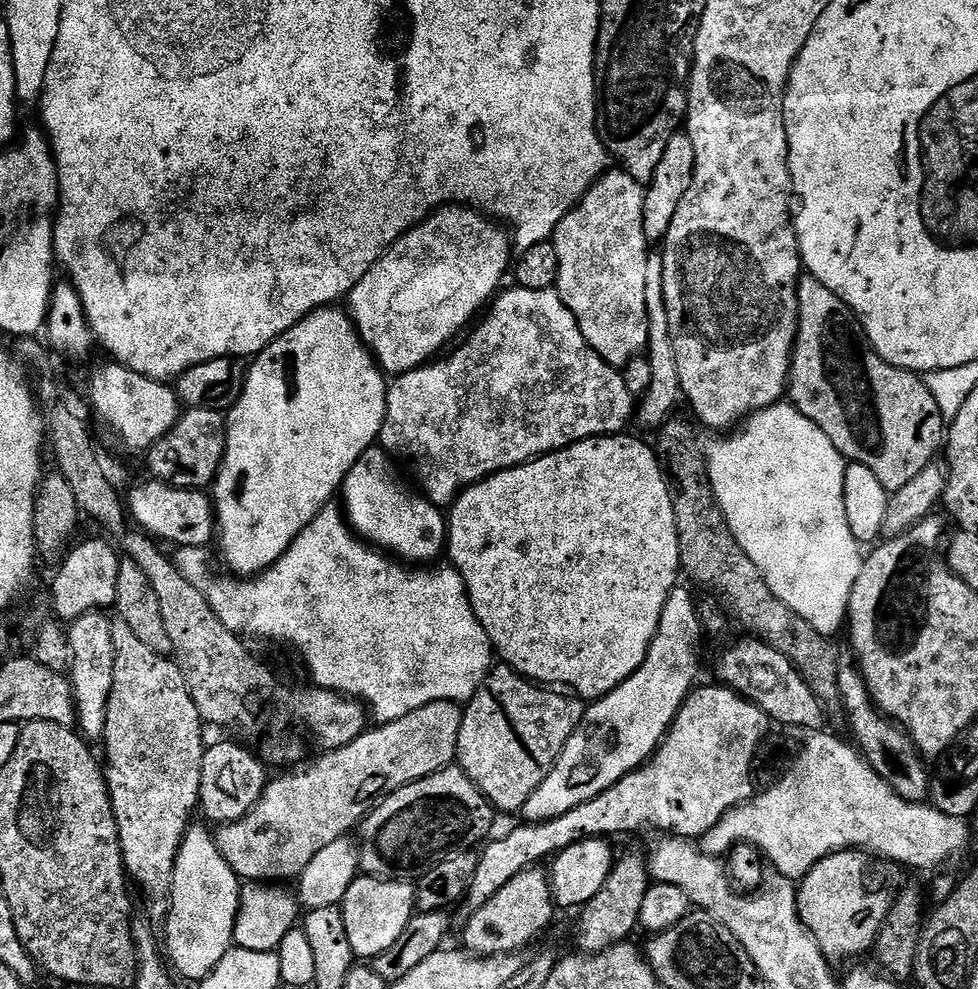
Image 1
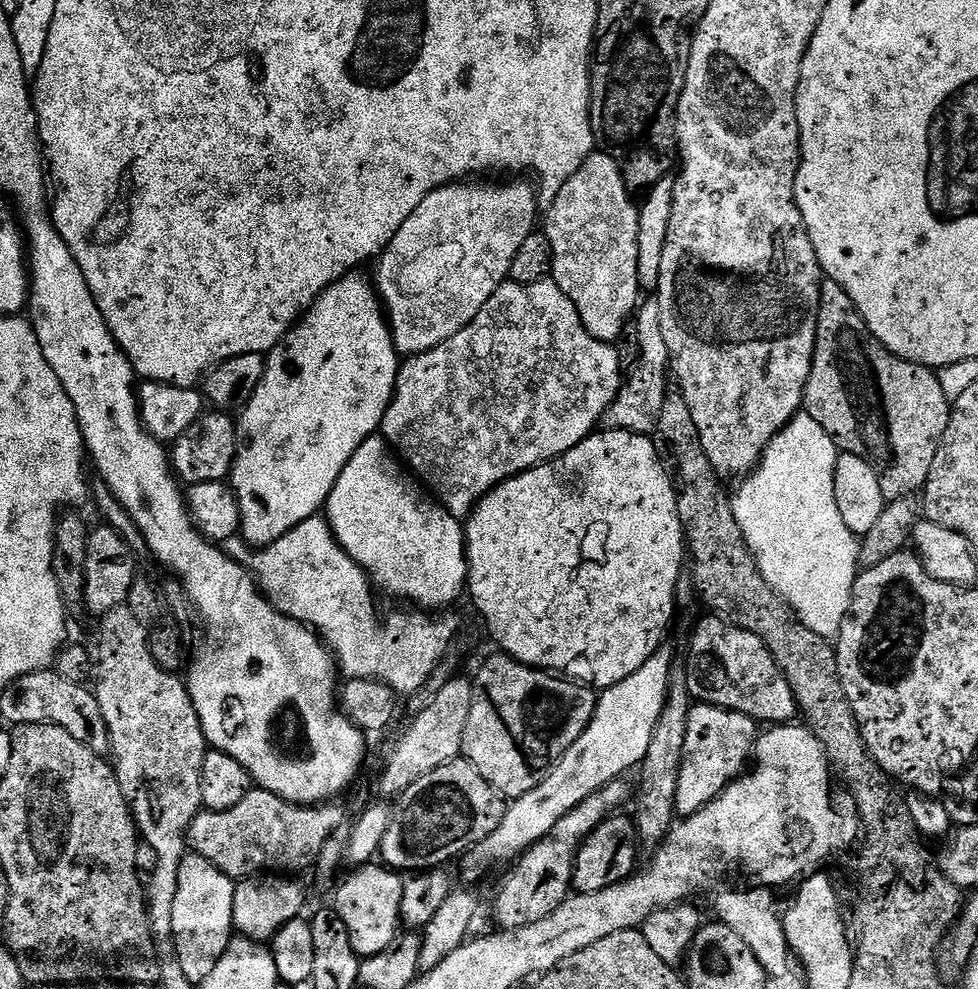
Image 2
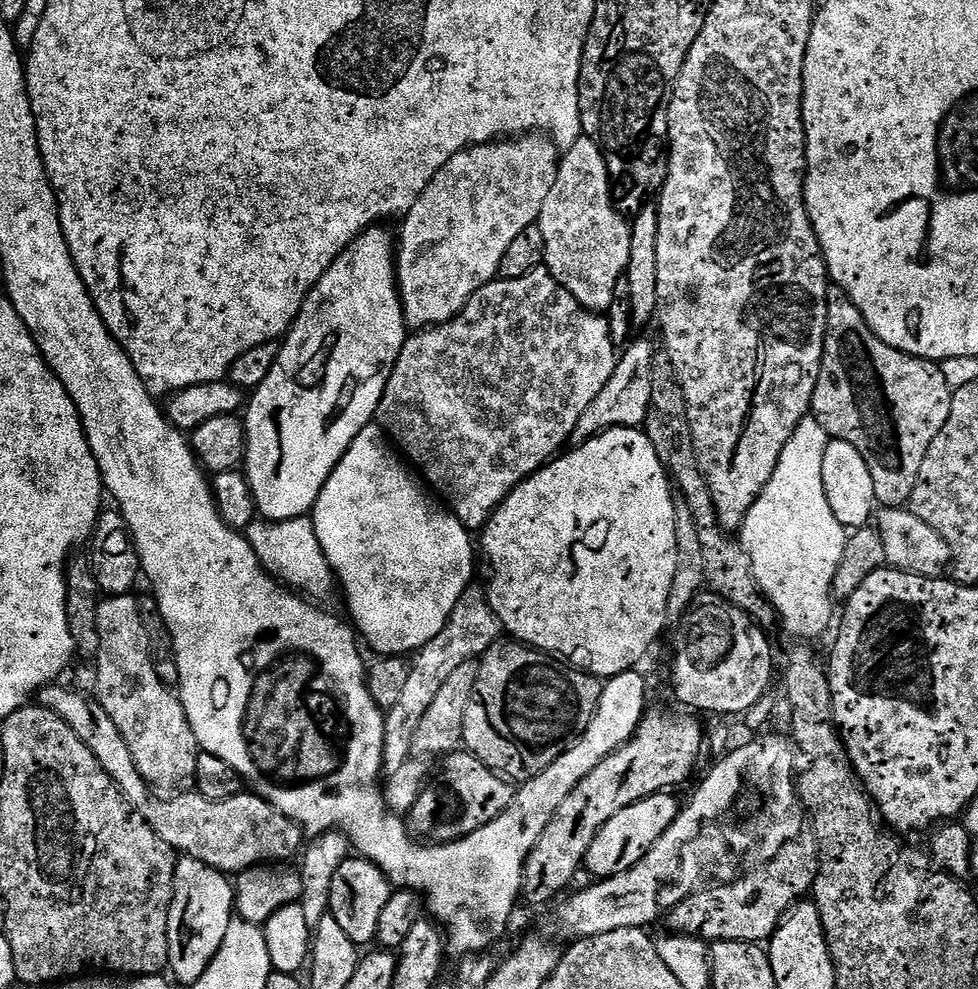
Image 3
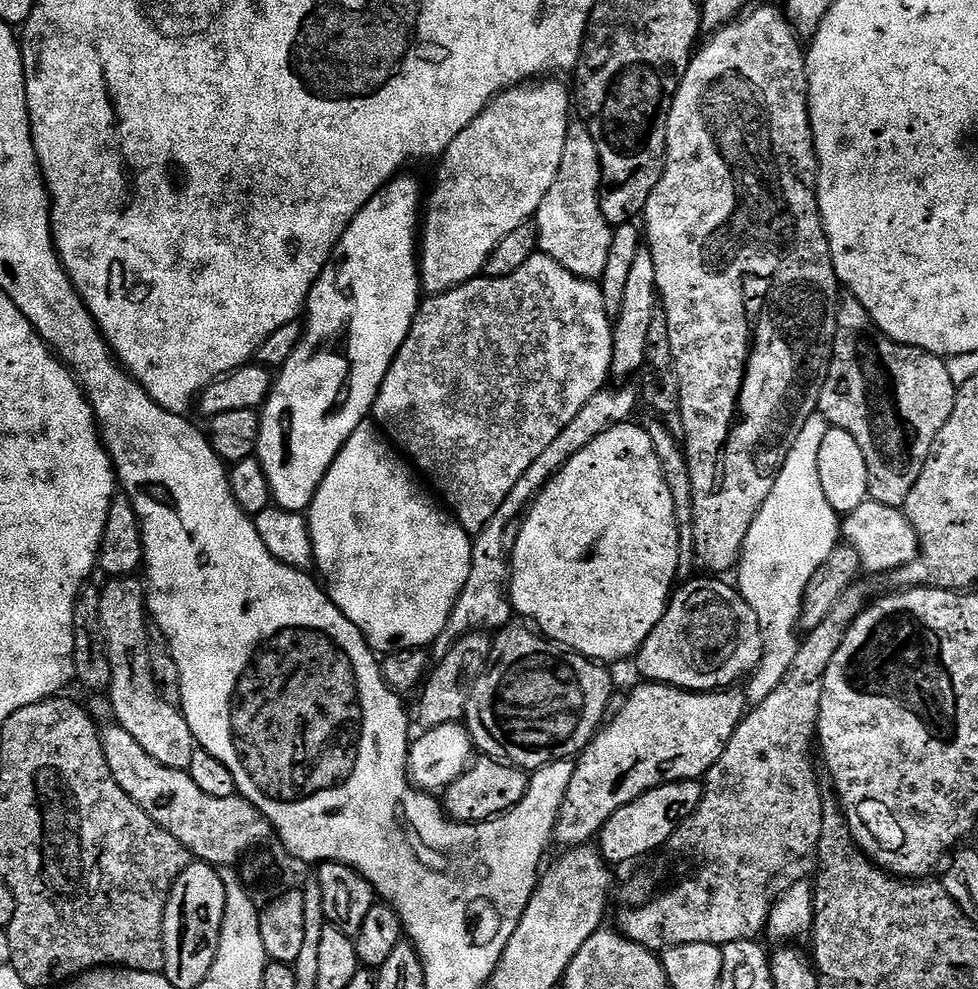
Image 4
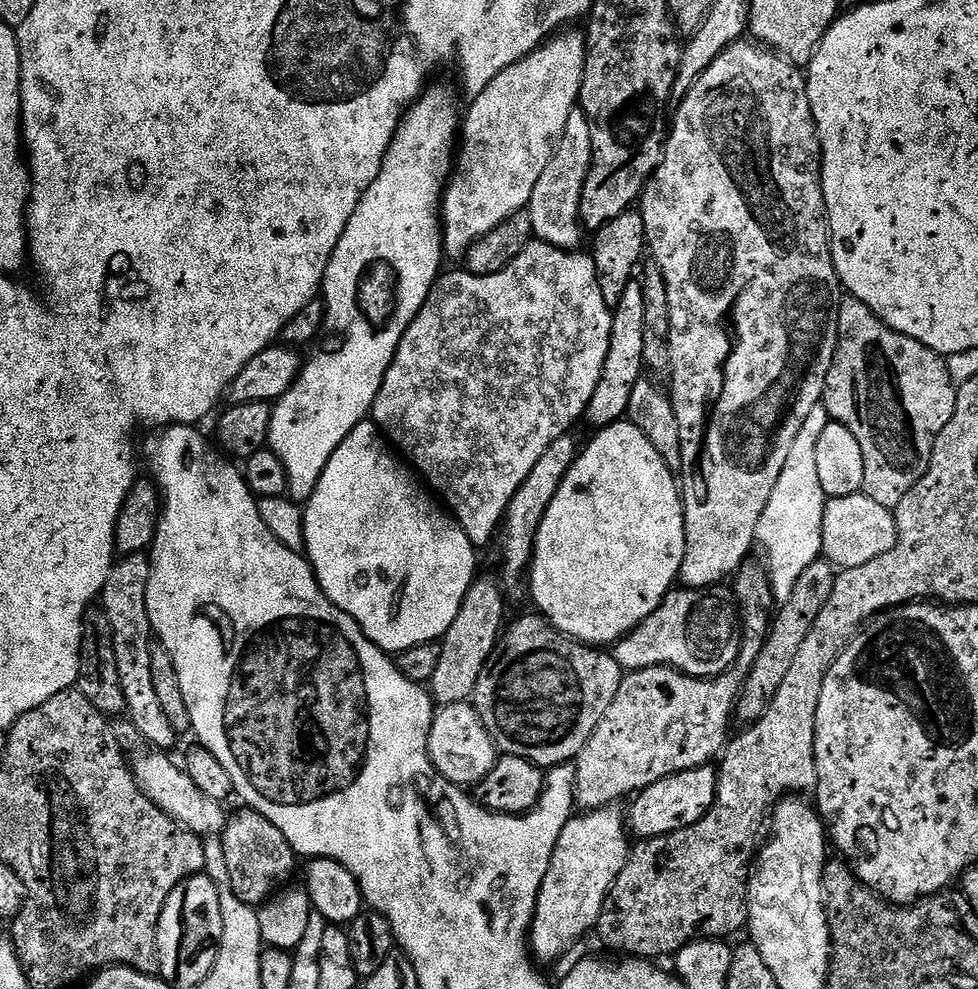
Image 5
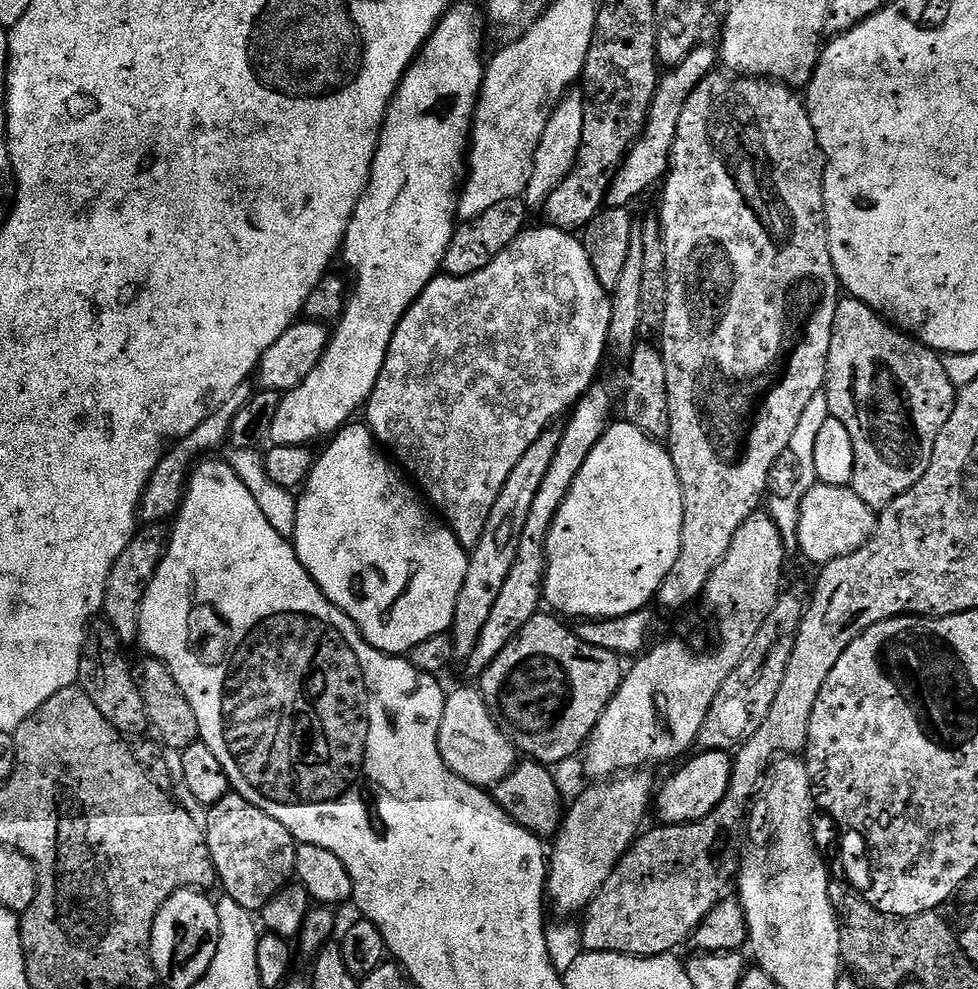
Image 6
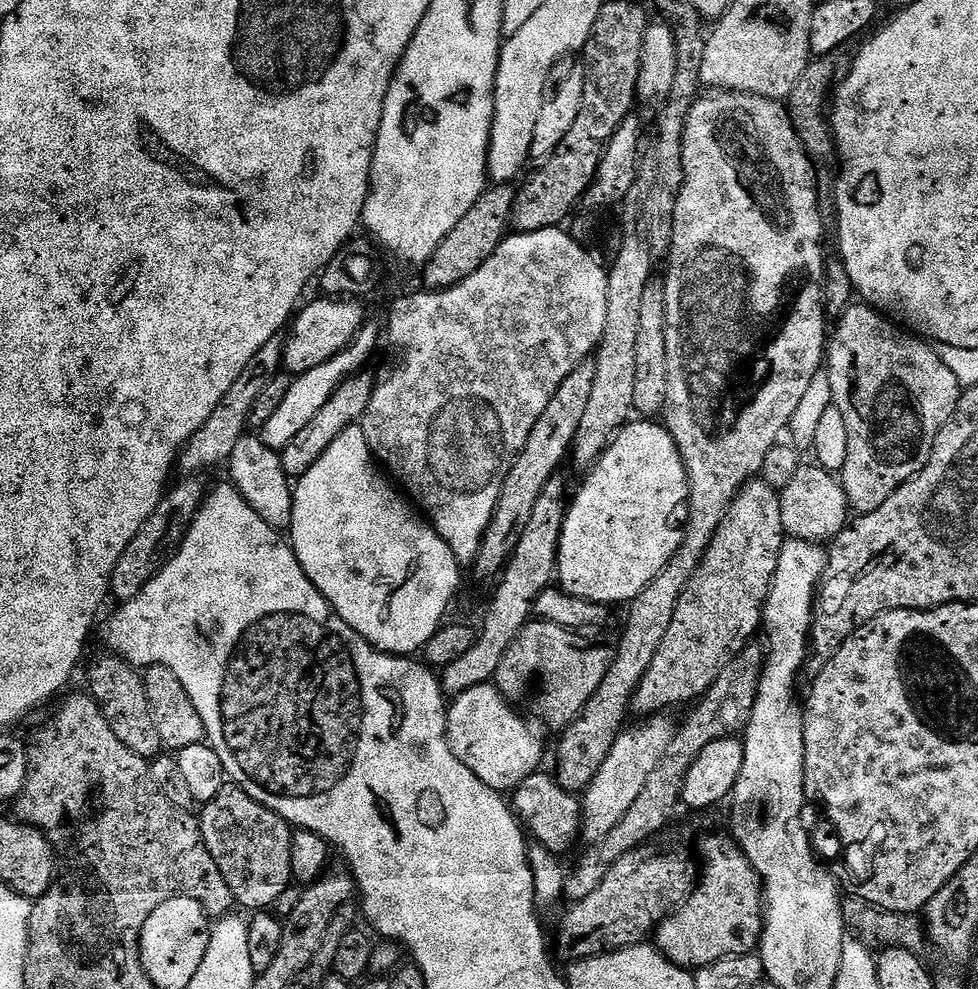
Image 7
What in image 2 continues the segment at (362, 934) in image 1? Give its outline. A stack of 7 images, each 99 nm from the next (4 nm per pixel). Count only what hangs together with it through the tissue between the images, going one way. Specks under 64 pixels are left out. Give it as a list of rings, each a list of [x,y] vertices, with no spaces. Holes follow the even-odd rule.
[[[376,862],[357,867],[341,882],[340,889],[336,892],[334,907],[342,922],[346,922],[346,930],[350,930],[357,956],[373,956],[386,950],[386,946],[394,942],[402,928],[400,906],[403,889],[404,880],[401,873]]]

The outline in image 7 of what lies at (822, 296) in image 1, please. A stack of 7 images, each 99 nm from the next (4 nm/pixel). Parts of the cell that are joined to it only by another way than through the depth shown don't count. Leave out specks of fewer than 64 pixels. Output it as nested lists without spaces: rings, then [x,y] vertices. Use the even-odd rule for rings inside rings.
[[[856,302],[839,313],[837,320],[840,321],[837,324],[835,321],[834,331],[826,344],[826,371],[830,378],[832,402],[835,408],[842,410],[842,418],[846,421],[846,438],[848,438],[846,466],[838,473],[838,479],[844,486],[849,509],[853,513],[863,514],[878,510],[878,506],[882,506],[882,502],[886,502],[886,498],[890,498],[890,494],[894,494],[907,480],[913,480],[924,469],[940,429],[945,428],[956,415],[956,407],[960,405],[962,389],[958,378],[954,378],[953,372],[946,367],[946,362],[942,362],[942,358],[938,358],[935,347],[931,343],[925,342],[921,337],[897,326],[887,316],[877,312],[875,308],[863,302]]]

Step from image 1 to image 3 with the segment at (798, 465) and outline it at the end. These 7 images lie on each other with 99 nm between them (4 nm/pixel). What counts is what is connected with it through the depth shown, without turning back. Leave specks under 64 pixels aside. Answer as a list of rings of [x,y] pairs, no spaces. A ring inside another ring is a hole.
[[[809,414],[794,430],[790,442],[782,450],[782,458],[778,458],[778,466],[762,494],[754,502],[754,506],[746,514],[744,523],[738,529],[738,539],[744,545],[746,554],[750,554],[750,562],[754,566],[756,587],[764,593],[764,597],[772,603],[779,619],[784,620],[784,628],[790,635],[804,642],[812,642],[828,627],[833,627],[832,583],[838,574],[838,562],[842,562],[846,530],[834,518],[834,510],[830,510],[830,502],[826,498],[826,486],[822,486],[822,458],[826,458],[826,446],[829,436],[822,426],[818,426],[816,417]]]

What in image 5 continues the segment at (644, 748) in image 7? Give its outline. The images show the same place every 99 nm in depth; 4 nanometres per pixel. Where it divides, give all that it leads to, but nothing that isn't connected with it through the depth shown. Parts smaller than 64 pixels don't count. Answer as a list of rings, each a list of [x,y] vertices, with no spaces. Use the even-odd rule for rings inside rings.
[[[609,806],[581,811],[558,834],[558,846],[554,846],[550,870],[542,878],[532,919],[530,952],[537,961],[555,962],[567,948],[581,943],[584,935],[595,929],[602,906],[618,874],[622,874],[630,851],[626,816],[618,809]]]

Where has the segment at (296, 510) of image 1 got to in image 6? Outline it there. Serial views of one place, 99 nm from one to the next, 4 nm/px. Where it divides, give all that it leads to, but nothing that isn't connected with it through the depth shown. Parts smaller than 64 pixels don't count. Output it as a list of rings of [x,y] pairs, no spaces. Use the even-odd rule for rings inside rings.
[[[453,3],[412,65],[405,70],[400,85],[392,95],[384,125],[380,127],[380,141],[368,189],[350,218],[342,245],[342,260],[344,256],[356,275],[356,289],[351,289],[348,304],[340,319],[335,321],[328,349],[324,351],[318,366],[310,370],[300,387],[283,393],[278,414],[274,414],[270,437],[272,444],[311,445],[311,440],[320,440],[324,435],[327,437],[339,432],[355,417],[352,415],[359,408],[361,411],[367,405],[368,395],[382,374],[398,322],[402,322],[408,307],[441,271],[444,255],[458,227],[458,193],[466,176],[472,118],[476,114],[480,88],[484,84],[486,60],[480,57],[480,47],[484,44],[480,16],[482,20],[481,9],[479,12],[472,4]]]

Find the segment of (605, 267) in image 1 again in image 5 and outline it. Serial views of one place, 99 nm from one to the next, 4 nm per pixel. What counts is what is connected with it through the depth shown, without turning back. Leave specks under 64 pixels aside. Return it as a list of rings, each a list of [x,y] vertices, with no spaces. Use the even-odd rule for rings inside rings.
[[[577,106],[566,121],[566,130],[556,144],[556,152],[534,185],[534,194],[530,194],[526,211],[533,223],[532,235],[535,239],[544,240],[556,248],[576,250],[581,247],[586,232],[580,222],[580,199],[591,165],[592,143],[588,113]]]

